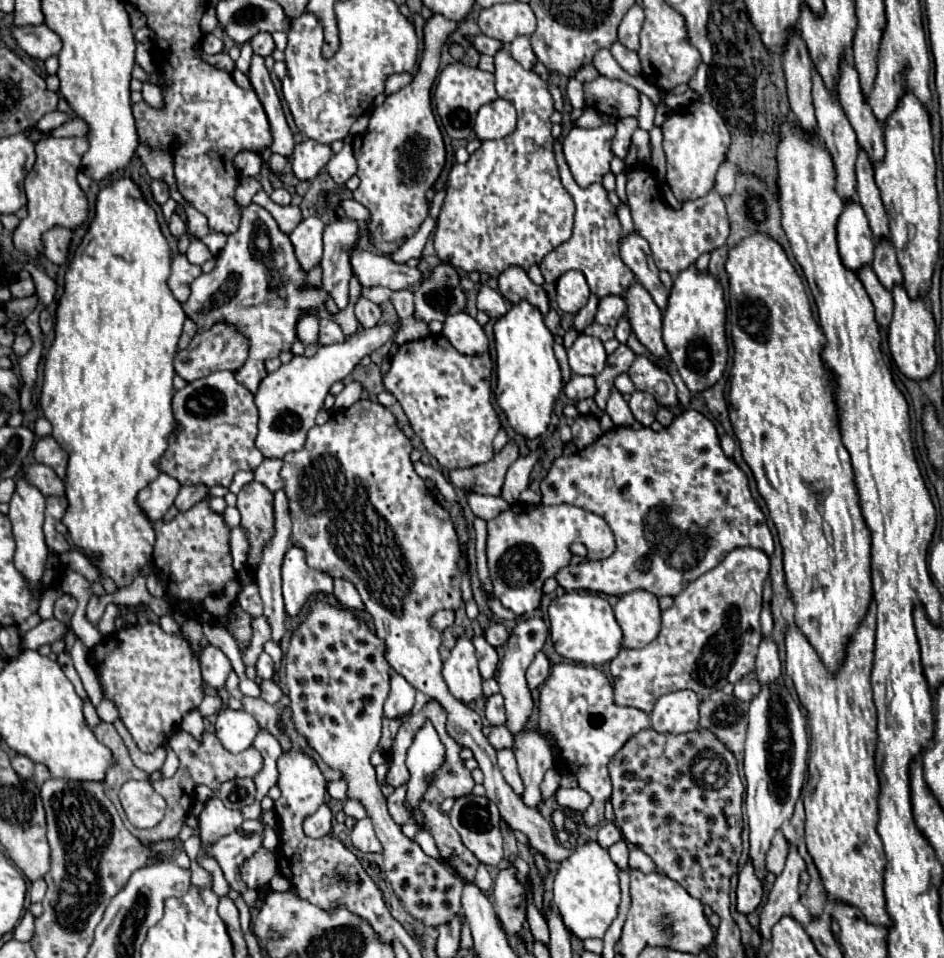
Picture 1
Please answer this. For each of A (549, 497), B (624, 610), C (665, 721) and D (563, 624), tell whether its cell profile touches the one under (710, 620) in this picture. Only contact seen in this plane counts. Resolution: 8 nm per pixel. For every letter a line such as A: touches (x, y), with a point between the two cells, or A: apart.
A: touches (722, 559)
B: touches (652, 640)
C: touches (672, 692)
D: touches (614, 656)

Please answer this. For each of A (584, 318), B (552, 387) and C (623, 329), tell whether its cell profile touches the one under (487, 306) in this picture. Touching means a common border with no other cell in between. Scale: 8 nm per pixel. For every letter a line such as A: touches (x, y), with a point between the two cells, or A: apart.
A: apart
B: touches (505, 313)
C: apart

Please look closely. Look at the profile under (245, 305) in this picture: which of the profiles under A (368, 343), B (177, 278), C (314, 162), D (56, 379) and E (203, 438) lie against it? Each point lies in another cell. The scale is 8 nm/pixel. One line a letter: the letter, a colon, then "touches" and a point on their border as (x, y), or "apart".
A: touches (260, 382)
B: touches (190, 287)
C: apart
D: touches (184, 310)
E: touches (243, 384)

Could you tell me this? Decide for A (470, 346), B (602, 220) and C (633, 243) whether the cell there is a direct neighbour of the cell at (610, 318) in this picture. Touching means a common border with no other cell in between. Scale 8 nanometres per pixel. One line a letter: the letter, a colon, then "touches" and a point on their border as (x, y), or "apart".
A: apart
B: touches (613, 294)
C: apart

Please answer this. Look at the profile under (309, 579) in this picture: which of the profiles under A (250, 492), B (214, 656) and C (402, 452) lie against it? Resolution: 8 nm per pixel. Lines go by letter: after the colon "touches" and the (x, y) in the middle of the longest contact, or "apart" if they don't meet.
A: apart
B: apart
C: touches (309, 564)

